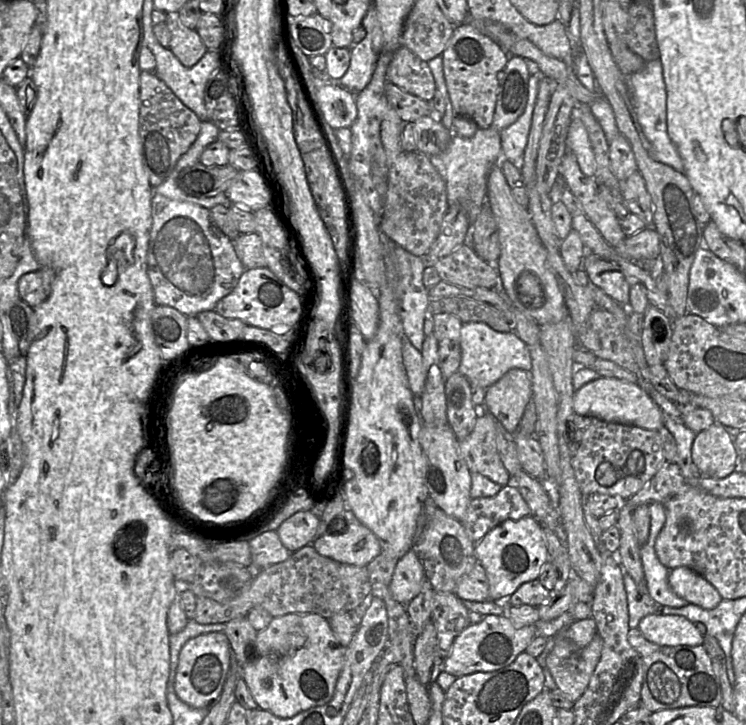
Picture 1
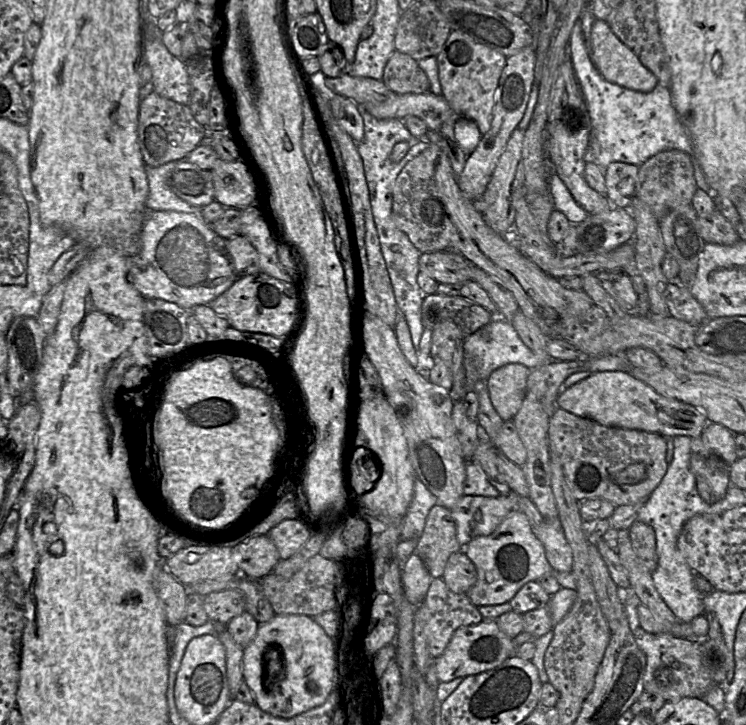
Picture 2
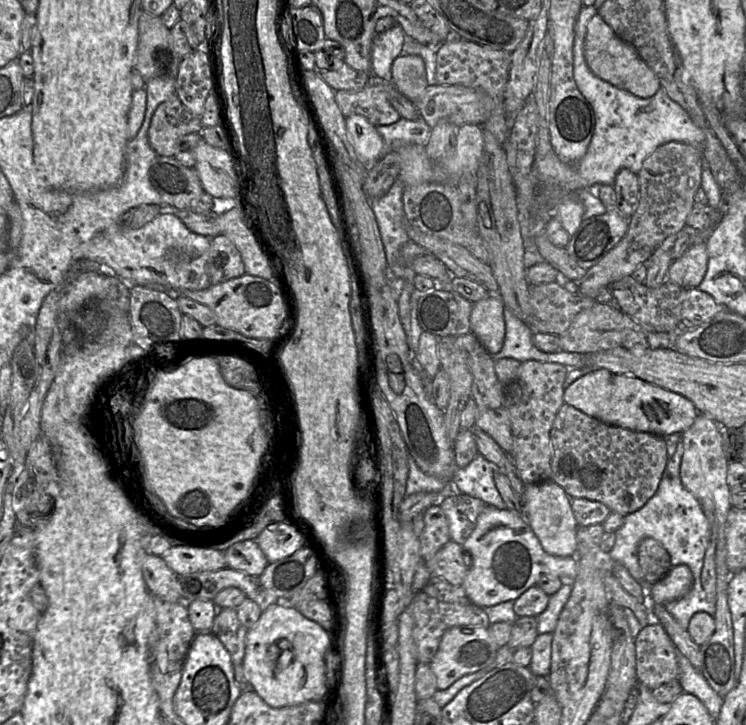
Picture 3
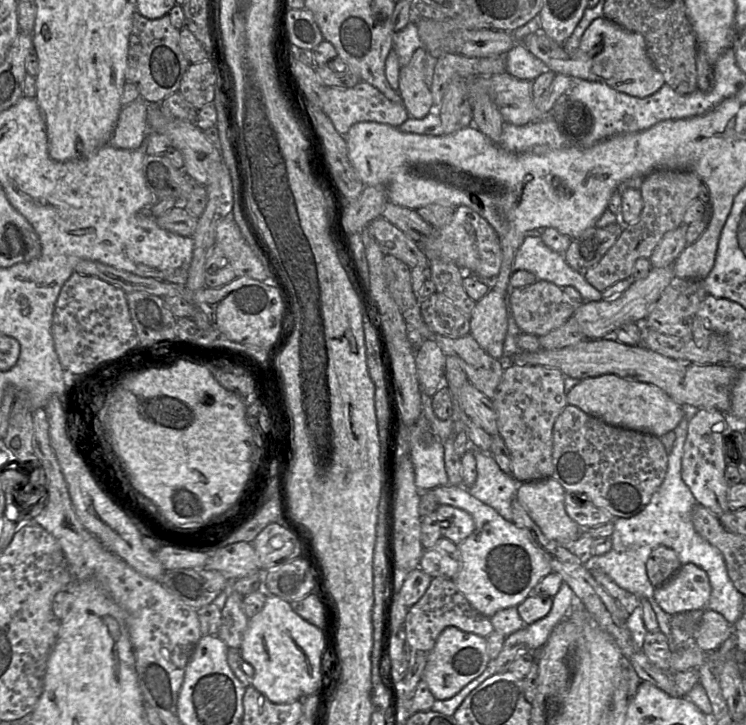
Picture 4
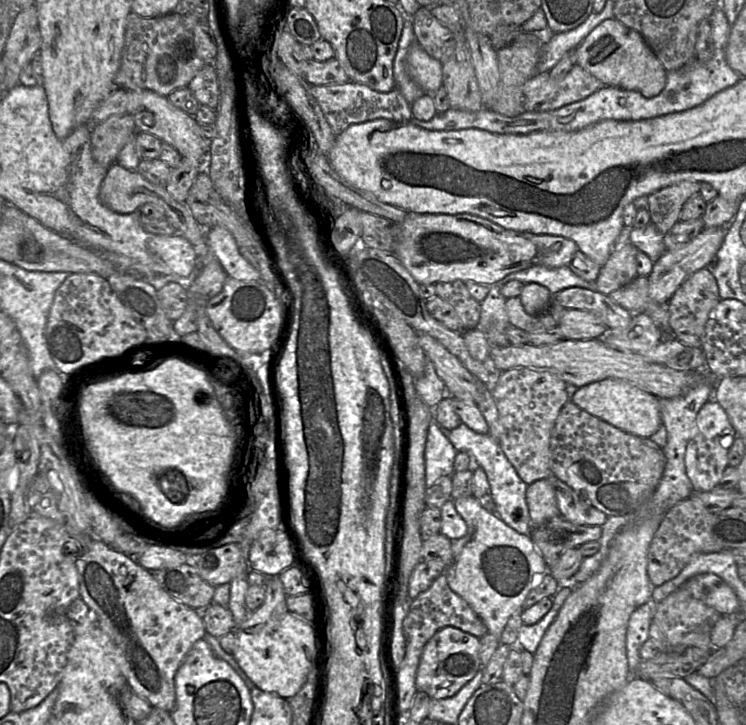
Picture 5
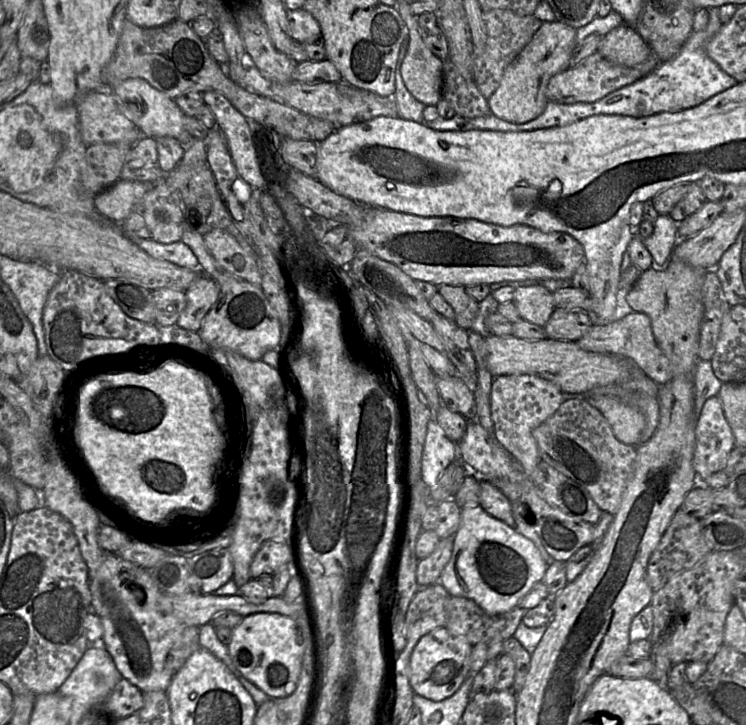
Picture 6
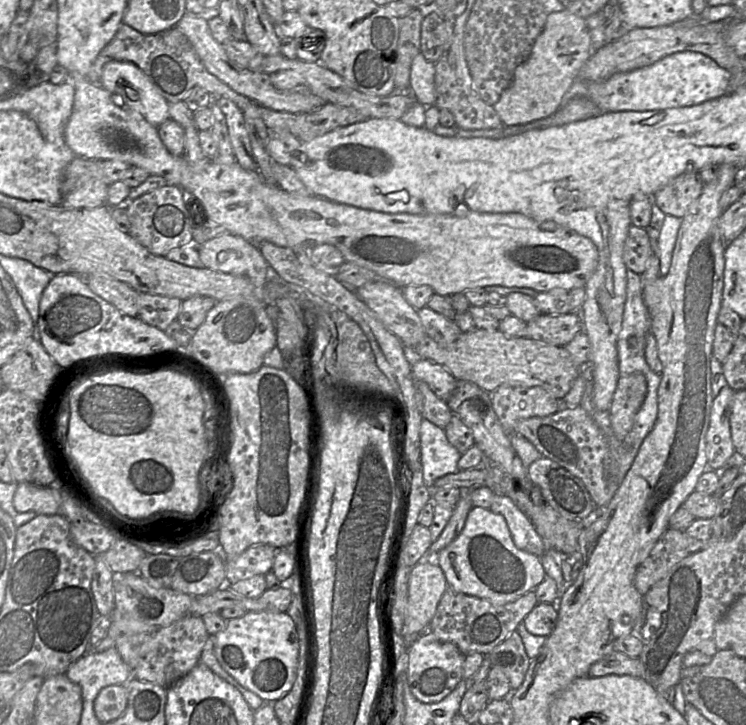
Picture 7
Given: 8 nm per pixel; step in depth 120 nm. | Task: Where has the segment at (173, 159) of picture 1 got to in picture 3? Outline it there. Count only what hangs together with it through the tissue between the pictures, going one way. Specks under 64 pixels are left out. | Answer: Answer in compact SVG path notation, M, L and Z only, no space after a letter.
M177 96L161 103L151 120L148 140L158 156L174 157L180 150L182 138L201 133L201 118L195 117Z

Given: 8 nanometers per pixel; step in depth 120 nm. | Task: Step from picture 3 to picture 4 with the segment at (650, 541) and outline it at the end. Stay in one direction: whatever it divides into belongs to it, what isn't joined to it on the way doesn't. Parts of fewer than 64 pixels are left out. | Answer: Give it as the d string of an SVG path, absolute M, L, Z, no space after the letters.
M666 546L654 548L646 562L647 576L654 587L672 578L682 566L675 551Z

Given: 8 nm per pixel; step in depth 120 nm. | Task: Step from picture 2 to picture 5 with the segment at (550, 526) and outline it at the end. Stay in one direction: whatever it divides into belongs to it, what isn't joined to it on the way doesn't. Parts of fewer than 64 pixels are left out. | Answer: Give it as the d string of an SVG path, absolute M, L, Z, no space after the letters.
M541 479L528 485L525 499L534 525L542 525L560 515L554 489L549 479Z

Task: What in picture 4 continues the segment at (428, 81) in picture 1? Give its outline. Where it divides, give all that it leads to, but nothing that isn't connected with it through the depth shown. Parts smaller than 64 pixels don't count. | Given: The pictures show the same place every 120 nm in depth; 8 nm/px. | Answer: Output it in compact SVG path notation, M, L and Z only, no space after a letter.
M417 49L410 62L400 68L398 92L410 117L421 119L432 112L432 95L425 80L425 50Z

